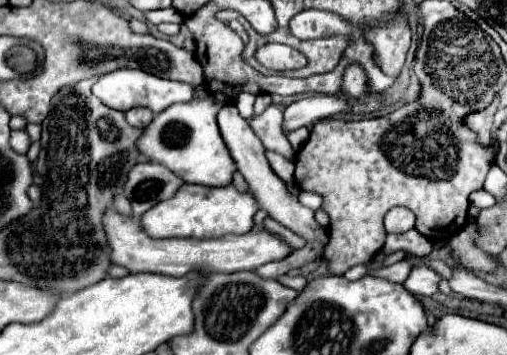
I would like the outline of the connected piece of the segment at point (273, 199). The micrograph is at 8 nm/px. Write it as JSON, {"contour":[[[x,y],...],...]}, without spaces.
{"contour":[[[228,103],[226,107],[220,109],[220,113],[218,113],[218,127],[220,127],[222,139],[224,139],[230,155],[232,155],[238,171],[244,175],[244,179],[250,185],[250,191],[256,195],[260,207],[266,209],[272,219],[276,219],[278,223],[282,223],[284,227],[288,227],[296,235],[304,237],[306,241],[320,241],[322,245],[328,245],[328,231],[316,223],[314,211],[304,207],[304,205],[300,205],[300,201],[294,195],[288,193],[284,181],[280,181],[280,177],[276,177],[276,173],[272,173],[272,167],[268,165],[268,159],[264,155],[266,149],[264,149],[262,141],[250,129],[248,121],[240,117],[238,109],[232,103]]]}

